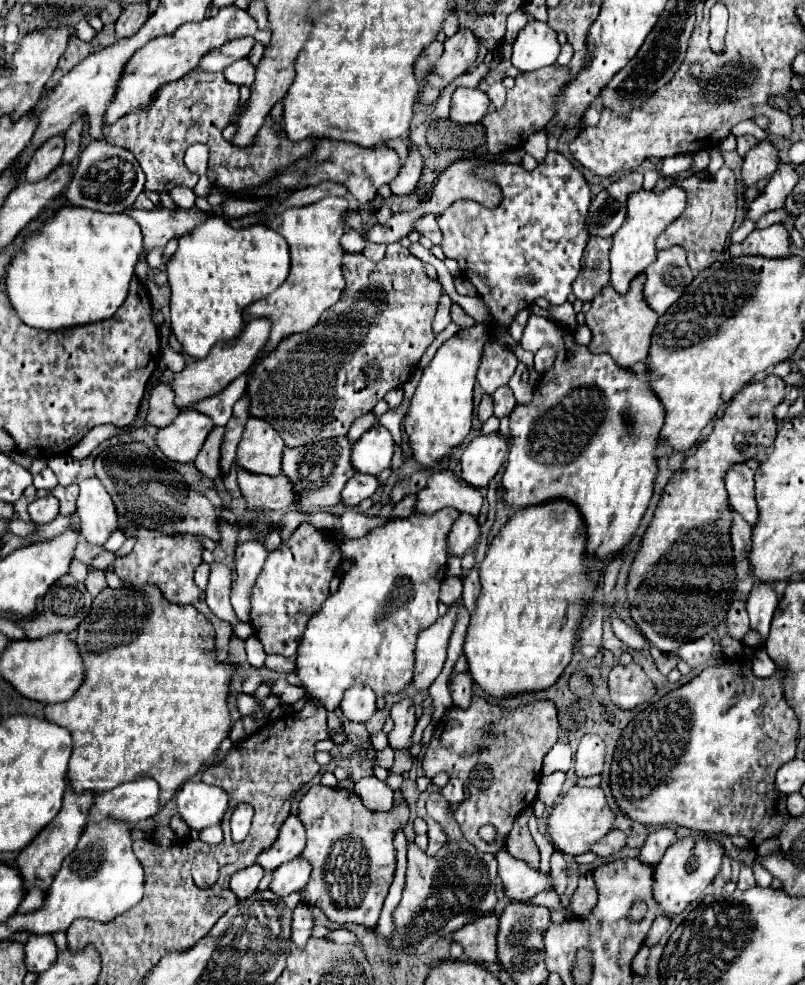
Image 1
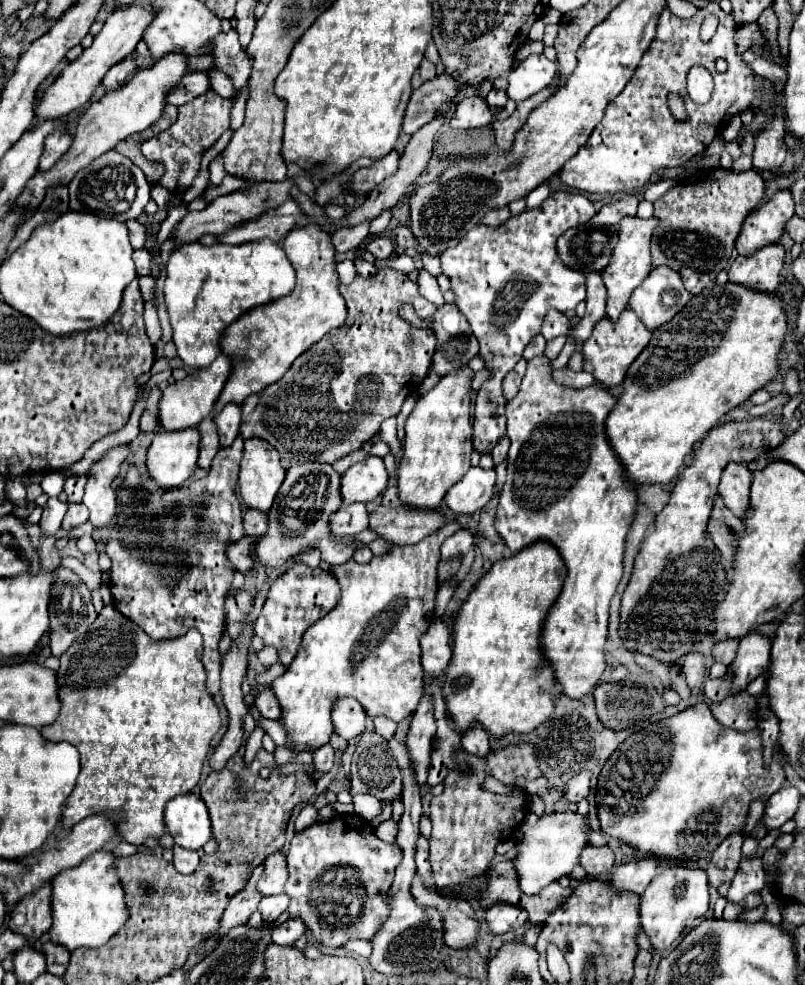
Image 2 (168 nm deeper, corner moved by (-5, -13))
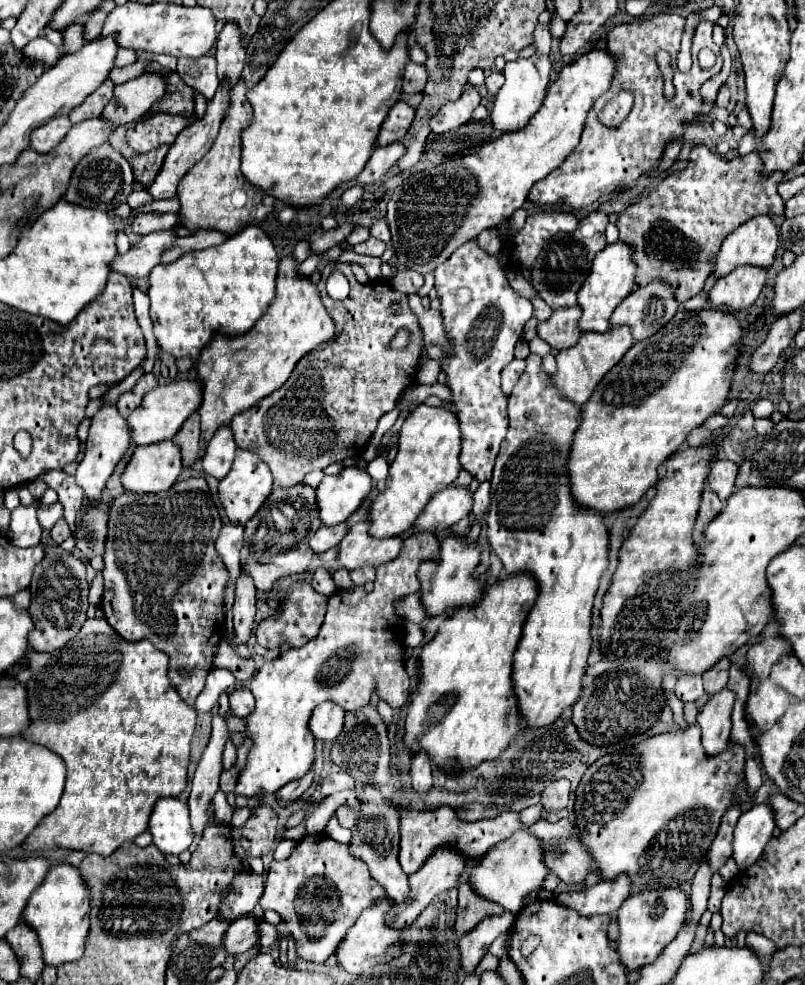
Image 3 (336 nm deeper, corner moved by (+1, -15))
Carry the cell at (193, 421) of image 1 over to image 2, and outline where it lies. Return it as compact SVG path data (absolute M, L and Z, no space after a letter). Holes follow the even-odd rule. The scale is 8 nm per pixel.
M159 431L147 451L151 479L161 487L181 487L195 469L199 459L199 431Z

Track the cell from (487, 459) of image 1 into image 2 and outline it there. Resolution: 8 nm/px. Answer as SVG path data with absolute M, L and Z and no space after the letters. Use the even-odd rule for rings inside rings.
M481 465L471 467L459 483L455 483L447 495L445 501L455 513L475 513L481 511L495 493L495 481L497 473L495 469L483 469Z

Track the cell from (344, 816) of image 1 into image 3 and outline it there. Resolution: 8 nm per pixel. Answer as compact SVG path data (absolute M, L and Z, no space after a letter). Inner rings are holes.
M319 833L319 835L311 835L311 837L301 839L289 859L271 863L271 869L265 879L265 893L259 903L263 909L273 909L281 915L283 923L287 925L289 933L295 939L297 955L301 959L325 963L327 957L337 949L343 935L353 927L353 921L361 915L361 911L381 899L387 899L385 889L369 875L365 863L361 863L359 859L355 859L351 855L349 845L337 843L331 837Z

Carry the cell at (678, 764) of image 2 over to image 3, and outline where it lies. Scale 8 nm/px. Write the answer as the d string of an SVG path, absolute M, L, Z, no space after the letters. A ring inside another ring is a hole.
M689 725L685 731L663 733L641 741L633 749L621 753L607 753L597 759L583 775L575 789L575 827L581 835L581 843L593 857L603 881L615 879L615 875L629 875L633 883L631 895L637 891L649 891L653 887L683 887L699 869L699 863L707 855L721 815L733 805L735 791L741 801L747 799L745 791L745 749L737 743L729 743L729 749L717 757L707 757L701 745L699 727Z

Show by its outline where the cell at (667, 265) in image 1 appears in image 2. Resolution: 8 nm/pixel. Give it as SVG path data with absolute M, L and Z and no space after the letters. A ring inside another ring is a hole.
M667 265L651 269L645 281L633 291L629 299L629 307L639 315L639 319L647 325L647 329L657 329L665 325L687 305L691 293L683 287L683 279L677 271Z

